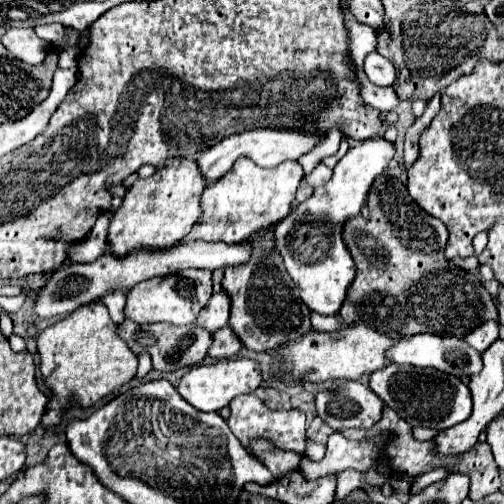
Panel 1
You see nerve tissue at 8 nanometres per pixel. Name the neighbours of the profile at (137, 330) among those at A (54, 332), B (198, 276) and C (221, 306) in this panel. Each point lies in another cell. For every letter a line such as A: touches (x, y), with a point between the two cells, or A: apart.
A: touches (124, 341)
B: touches (159, 322)
C: touches (203, 328)

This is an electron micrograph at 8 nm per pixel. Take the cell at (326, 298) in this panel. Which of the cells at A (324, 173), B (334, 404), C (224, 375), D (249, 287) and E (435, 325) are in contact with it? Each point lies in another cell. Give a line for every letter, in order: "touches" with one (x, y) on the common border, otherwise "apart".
A: touches (327, 181)
B: apart
C: apart
D: touches (288, 272)
E: touches (352, 259)

